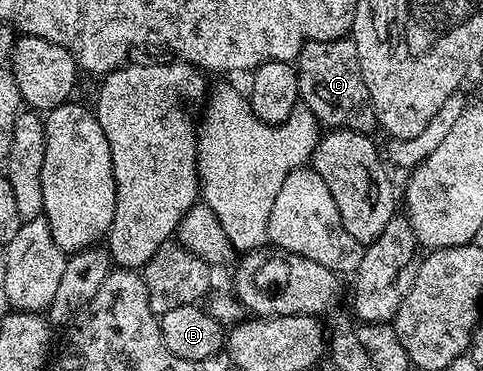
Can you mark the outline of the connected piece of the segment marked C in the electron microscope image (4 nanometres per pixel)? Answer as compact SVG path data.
M351 37L305 42L294 65L303 105L316 117L321 127L353 130L366 135L371 135L372 129L377 129L370 88L366 88L366 80L362 80L358 48L352 43Z

